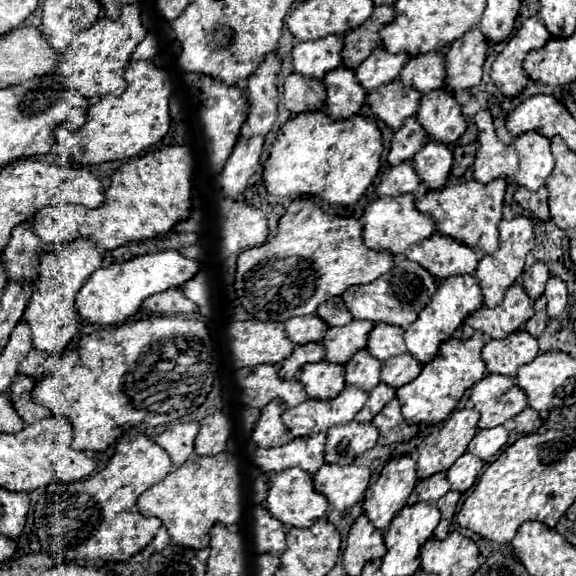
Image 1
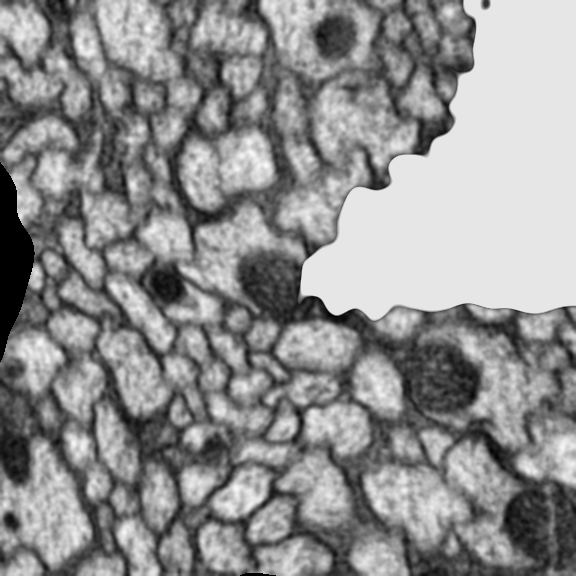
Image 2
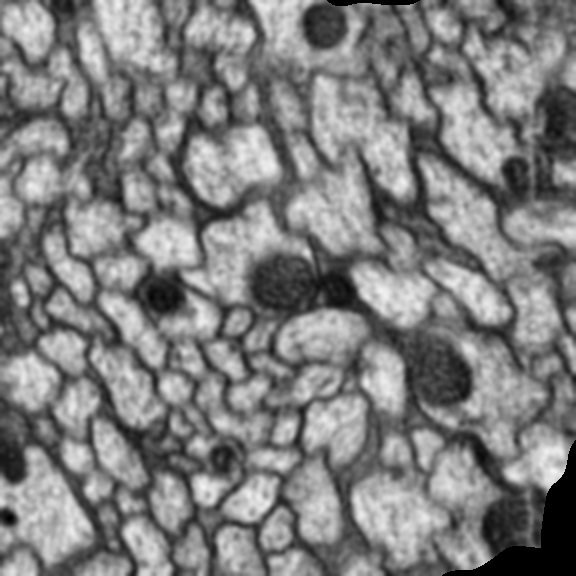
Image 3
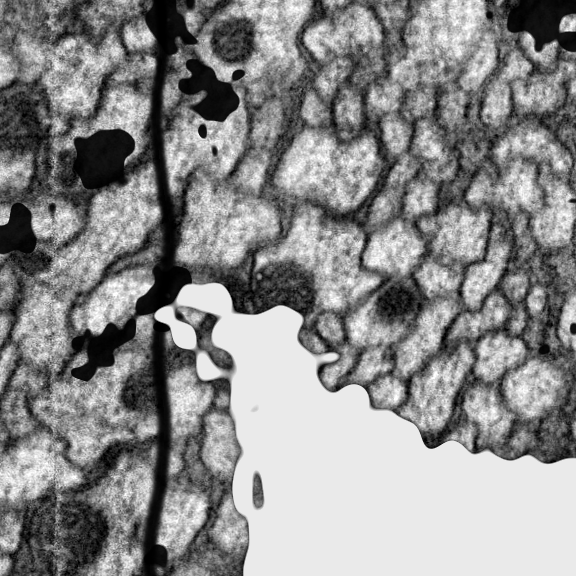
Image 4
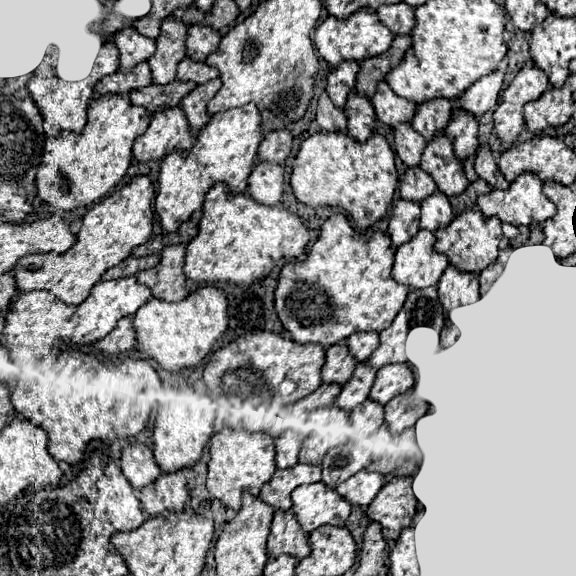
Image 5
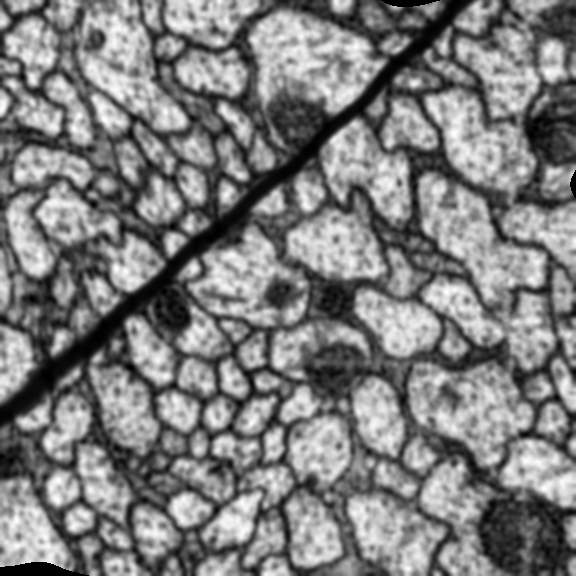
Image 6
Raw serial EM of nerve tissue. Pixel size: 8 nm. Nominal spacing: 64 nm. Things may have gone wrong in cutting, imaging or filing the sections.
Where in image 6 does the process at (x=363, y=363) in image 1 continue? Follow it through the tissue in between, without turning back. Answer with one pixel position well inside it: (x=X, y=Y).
(x=218, y=414)

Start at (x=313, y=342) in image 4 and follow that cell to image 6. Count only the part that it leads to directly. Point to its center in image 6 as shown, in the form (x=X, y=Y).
(x=252, y=354)

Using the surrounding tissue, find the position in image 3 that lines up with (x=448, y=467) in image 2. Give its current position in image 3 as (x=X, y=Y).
(x=433, y=470)

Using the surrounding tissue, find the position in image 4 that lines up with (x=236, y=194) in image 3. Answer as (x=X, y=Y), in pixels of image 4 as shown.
(x=331, y=194)

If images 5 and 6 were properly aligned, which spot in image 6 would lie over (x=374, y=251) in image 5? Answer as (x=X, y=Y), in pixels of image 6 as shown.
(x=218, y=247)

